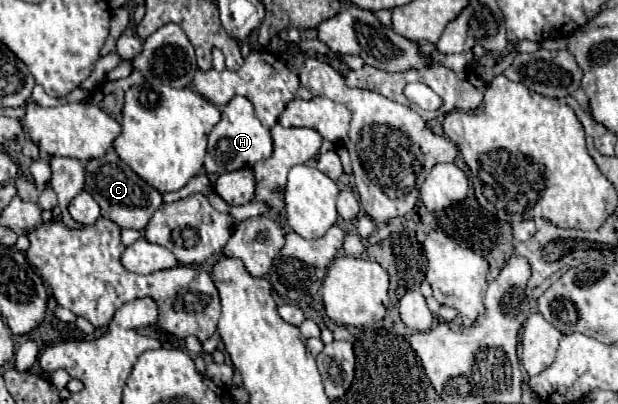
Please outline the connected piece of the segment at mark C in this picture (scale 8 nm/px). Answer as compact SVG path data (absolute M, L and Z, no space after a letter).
M108 150L106 156L98 160L86 162L86 192L98 202L102 216L114 220L122 228L132 228L142 232L152 218L152 212L164 204L162 194L146 184L138 174L132 172L128 164L124 164L114 150Z

